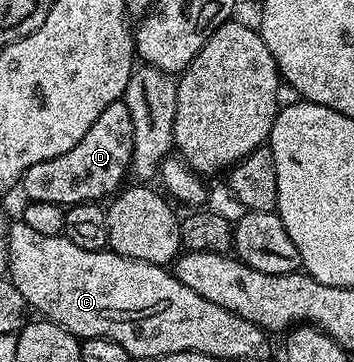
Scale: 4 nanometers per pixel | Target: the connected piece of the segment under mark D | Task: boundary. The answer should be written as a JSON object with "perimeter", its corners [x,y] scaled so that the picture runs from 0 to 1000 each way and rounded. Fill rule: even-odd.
{"perimeter":[[[339,273],[316,282],[316,293],[305,293],[294,315],[271,326],[271,337],[260,337],[260,359],[249,359],[249,370],[237,370],[237,381],[226,381],[226,392],[215,392],[192,425],[169,425],[169,436],[136,436],[136,448],[102,448],[102,459],[79,459],[59,492],[56,522],[62,519],[76,555],[158,558],[178,569],[288,558],[319,544],[347,517],[345,494],[362,486],[370,436],[373,315],[362,315],[353,273]]]}

